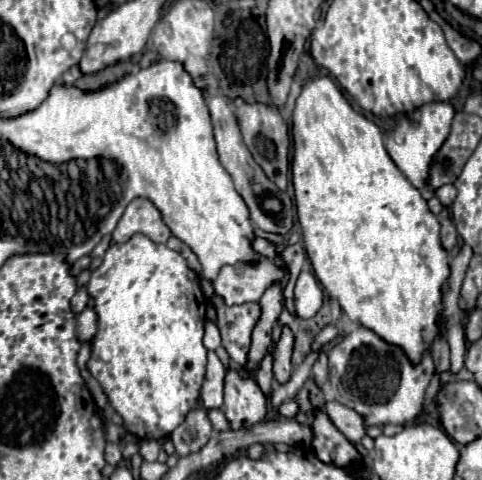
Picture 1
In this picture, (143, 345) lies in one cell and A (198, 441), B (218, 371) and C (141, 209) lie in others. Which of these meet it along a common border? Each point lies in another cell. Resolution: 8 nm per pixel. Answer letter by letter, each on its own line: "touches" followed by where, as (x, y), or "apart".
A: touches (184, 419)
B: touches (204, 377)
C: touches (131, 236)

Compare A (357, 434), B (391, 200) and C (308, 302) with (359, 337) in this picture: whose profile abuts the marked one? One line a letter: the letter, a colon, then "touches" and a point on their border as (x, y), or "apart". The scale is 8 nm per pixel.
A: touches (351, 409)
B: touches (393, 344)
C: apart

